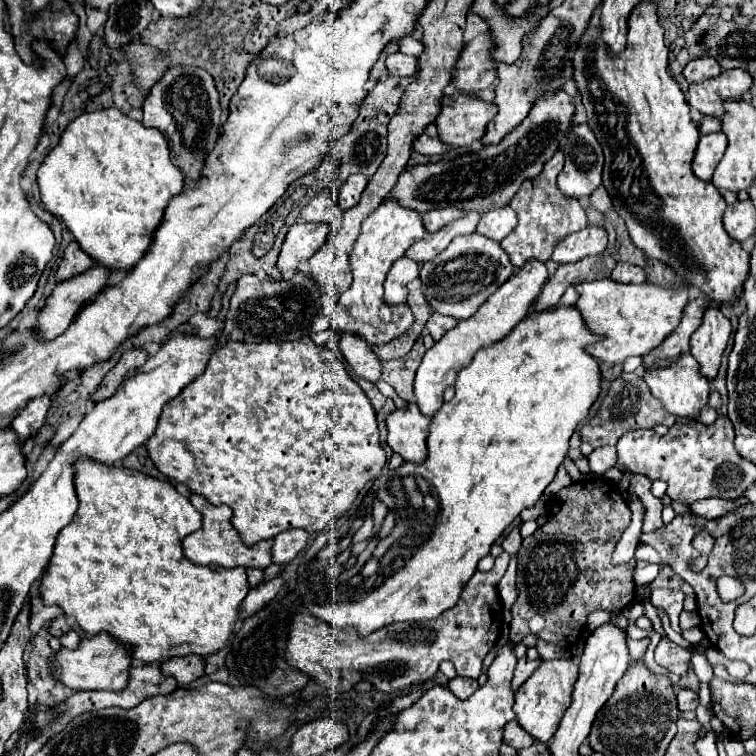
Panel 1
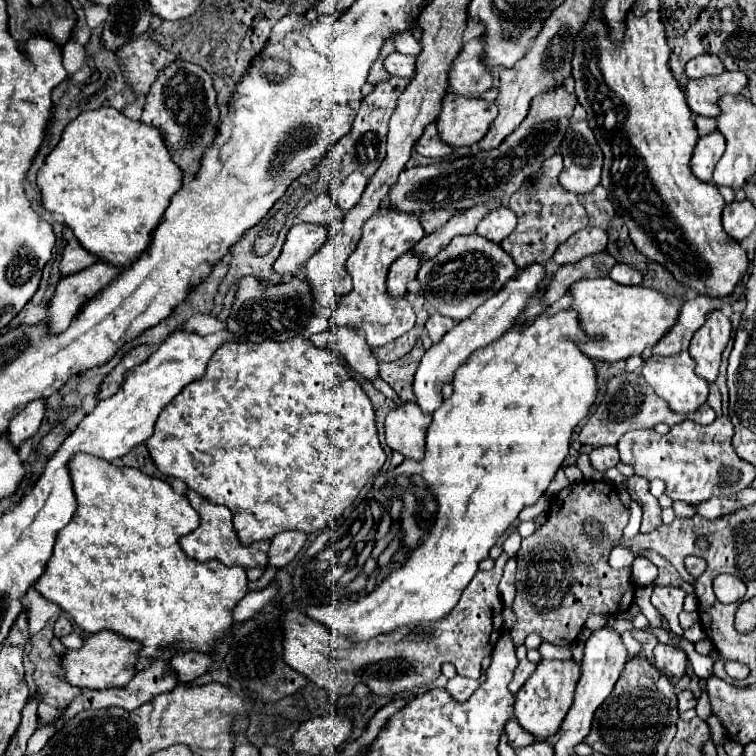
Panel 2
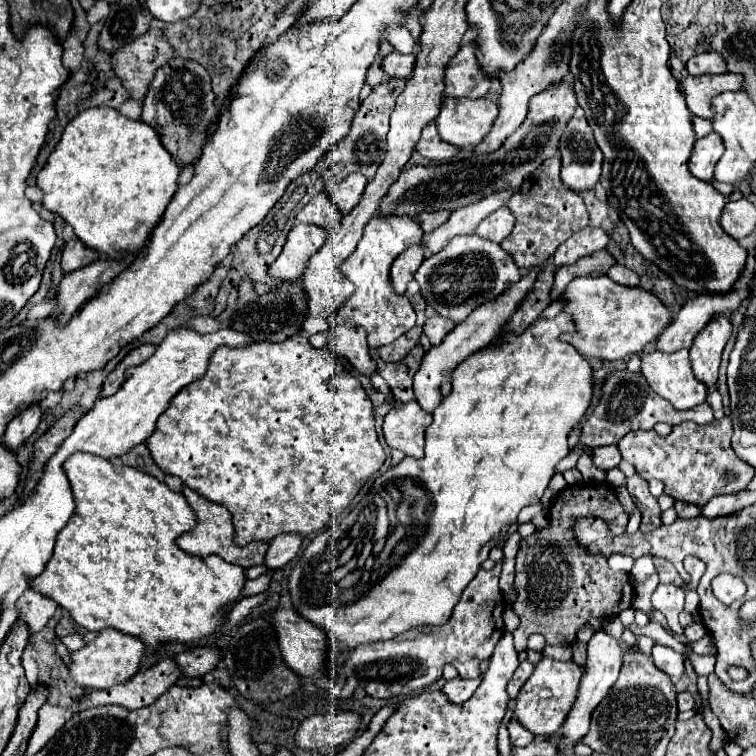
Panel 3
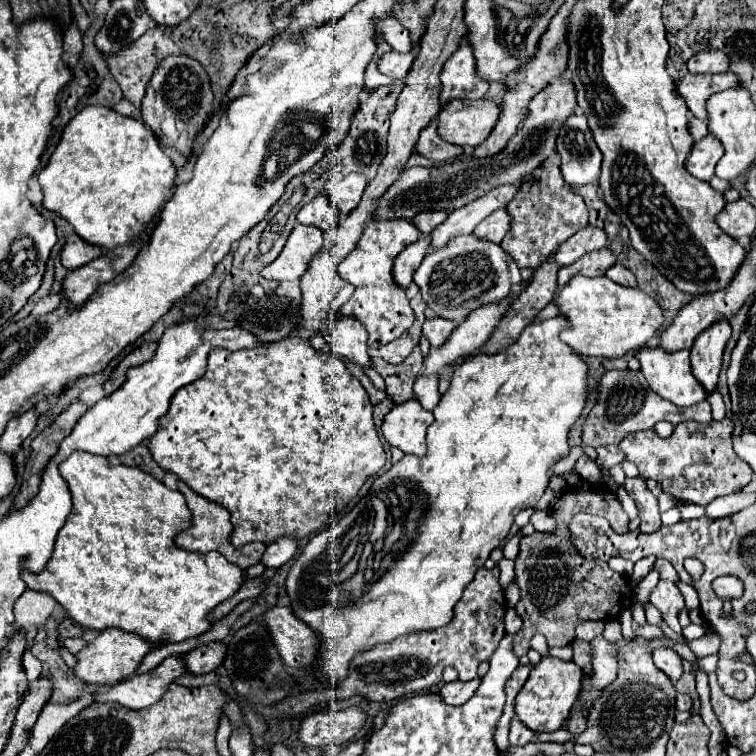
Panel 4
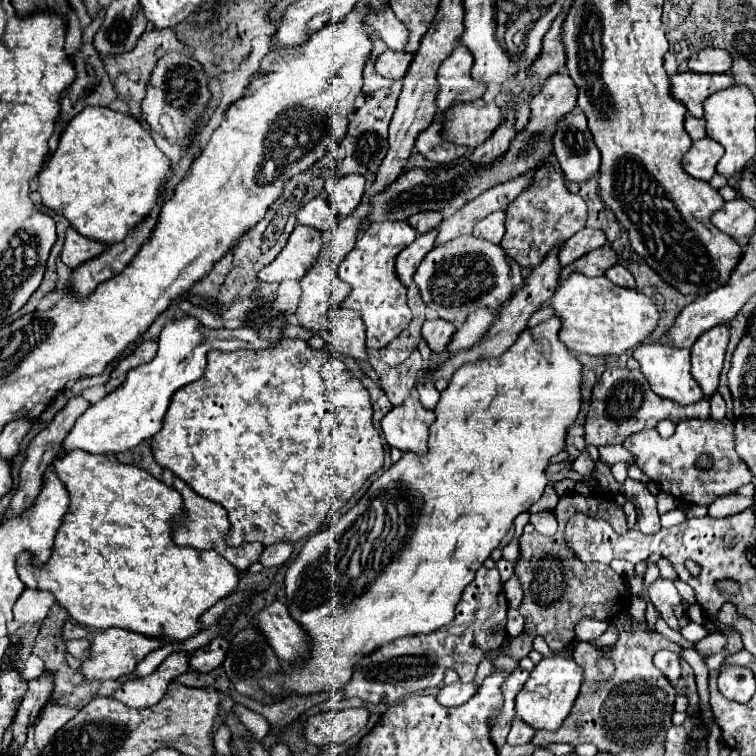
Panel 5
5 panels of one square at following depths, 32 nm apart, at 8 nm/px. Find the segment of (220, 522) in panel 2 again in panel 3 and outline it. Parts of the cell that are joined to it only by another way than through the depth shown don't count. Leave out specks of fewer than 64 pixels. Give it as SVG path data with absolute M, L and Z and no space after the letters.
M182 486L182 494L186 496L186 502L190 504L190 508L196 514L196 526L190 532L180 534L178 540L176 540L176 544L184 552L196 554L196 556L218 554L224 560L228 560L230 564L238 564L242 568L250 568L250 566L256 566L256 564L264 564L264 554L268 550L268 544L266 542L252 542L252 544L248 544L244 548L240 548L240 546L234 544L234 526L232 526L232 518L230 518L228 508L224 508L220 504L214 504L214 502L210 502L206 498L202 498L194 490L190 490L188 486Z

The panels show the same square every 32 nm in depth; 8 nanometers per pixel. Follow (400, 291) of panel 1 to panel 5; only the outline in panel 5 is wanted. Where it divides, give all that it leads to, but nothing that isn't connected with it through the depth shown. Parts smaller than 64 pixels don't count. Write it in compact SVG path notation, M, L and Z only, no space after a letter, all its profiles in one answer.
M438 230L420 234L410 246L406 246L406 248L398 254L398 258L396 258L396 272L398 272L398 278L400 278L406 286L410 286L412 274L414 274L414 270L418 268L420 260L436 246L436 236L438 236Z

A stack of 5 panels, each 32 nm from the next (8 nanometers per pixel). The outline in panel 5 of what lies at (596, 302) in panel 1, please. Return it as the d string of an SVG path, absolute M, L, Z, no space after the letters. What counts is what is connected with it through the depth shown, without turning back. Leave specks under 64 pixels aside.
M572 272L566 280L560 280L546 306L550 306L554 316L562 320L562 328L558 332L560 342L564 342L570 352L576 354L622 354L624 350L646 342L660 320L658 310L648 296L640 294L638 290L620 288L606 276L588 278L580 272Z

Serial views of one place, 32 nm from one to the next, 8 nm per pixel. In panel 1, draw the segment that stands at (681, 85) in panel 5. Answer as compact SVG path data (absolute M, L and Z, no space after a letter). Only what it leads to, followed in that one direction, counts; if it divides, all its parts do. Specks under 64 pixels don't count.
M736 68L736 70L724 70L720 76L704 80L700 84L688 86L688 104L690 108L698 110L704 116L716 116L720 118L720 112L724 112L722 102L726 98L742 98L752 86L752 76L748 72Z

